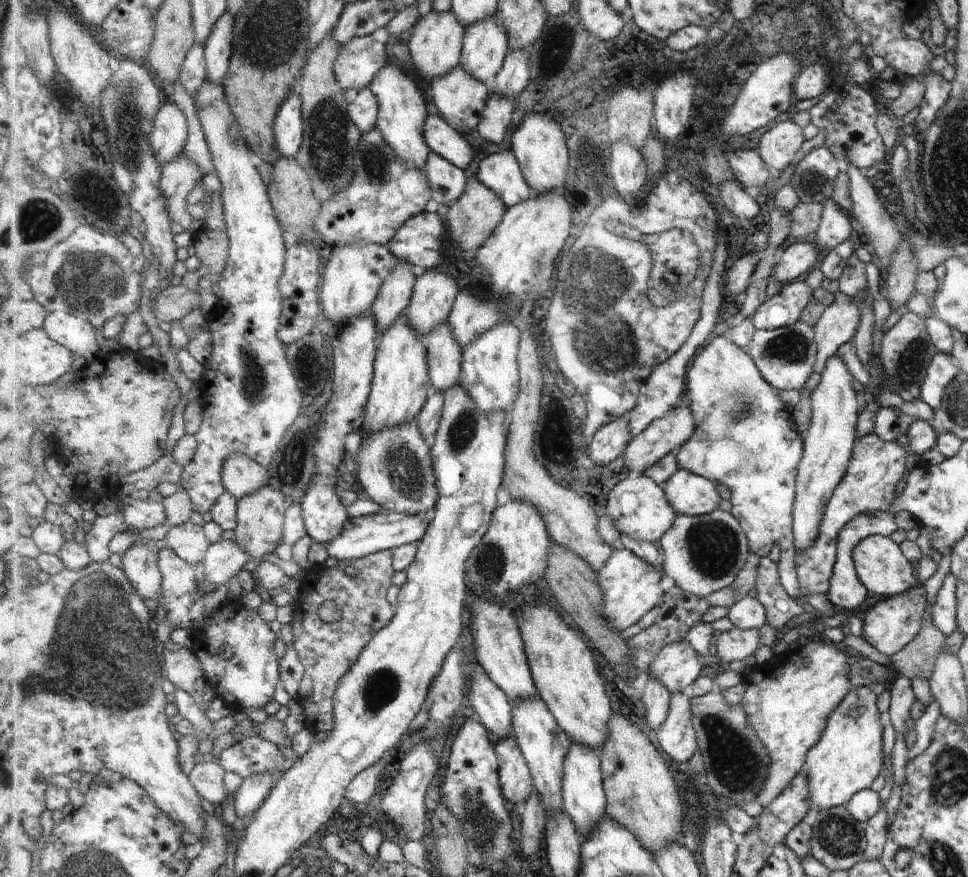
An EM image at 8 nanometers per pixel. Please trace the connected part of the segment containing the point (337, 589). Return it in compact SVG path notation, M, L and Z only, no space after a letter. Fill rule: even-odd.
M392 549L377 551L363 558L356 558L346 561L339 561L339 564L332 569L324 567L313 567L313 576L309 574L309 592L299 603L293 605L293 620L290 623L294 636L293 645L297 650L301 662L305 665L306 671L299 689L299 704L303 706L309 723L307 728L312 733L331 732L335 726L333 695L339 686L339 681L344 674L357 662L363 649L372 640L373 635L387 626L395 614L395 606L387 600L387 590L391 588L391 580L395 576L396 567L393 564L394 553ZM345 566L352 566L357 570L357 576L351 578L343 571ZM332 600L342 612L341 618L334 623L325 623L317 616L317 608Z

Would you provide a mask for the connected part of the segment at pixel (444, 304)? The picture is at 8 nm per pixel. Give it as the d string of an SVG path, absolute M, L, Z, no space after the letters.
M434 269L420 271L412 296L412 304L404 314L412 320L412 325L420 332L422 338L426 337L431 330L435 330L435 326L448 320L458 292L459 285L453 276Z

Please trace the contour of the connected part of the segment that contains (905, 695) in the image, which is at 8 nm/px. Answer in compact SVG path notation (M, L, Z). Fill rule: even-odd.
M895 674L888 683L887 691L889 691L891 700L888 713L884 714L884 719L891 724L897 734L904 736L905 720L910 718L911 704L916 702L910 688L910 680Z

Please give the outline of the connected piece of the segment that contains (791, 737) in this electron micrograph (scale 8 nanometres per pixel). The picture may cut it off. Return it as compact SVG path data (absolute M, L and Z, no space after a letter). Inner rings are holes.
M805 641L797 650L773 656L743 676L747 690L741 706L771 756L767 780L763 780L763 790L757 794L757 801L763 808L771 806L771 802L803 771L805 754L821 737L829 714L848 694L851 688L847 682L848 657L831 644Z

